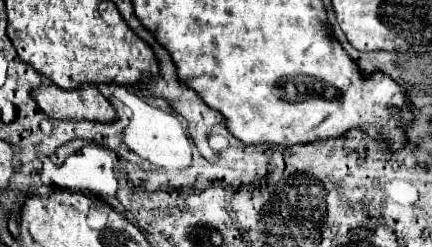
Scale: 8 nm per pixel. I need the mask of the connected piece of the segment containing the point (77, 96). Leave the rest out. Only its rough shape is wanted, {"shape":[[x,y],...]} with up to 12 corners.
{"shape":[[53,83],[31,89],[53,119],[115,119],[95,85],[63,91]]}

